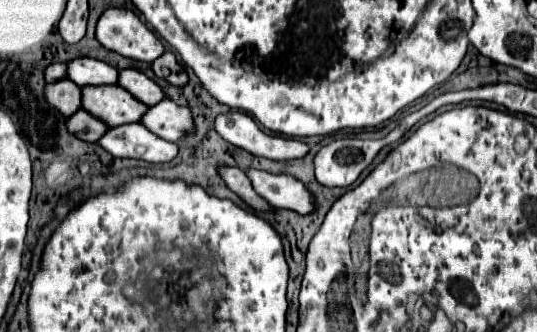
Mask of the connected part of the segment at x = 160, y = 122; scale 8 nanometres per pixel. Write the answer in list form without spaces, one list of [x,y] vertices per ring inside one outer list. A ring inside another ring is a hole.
[[[161,99],[157,105],[149,107],[141,117],[141,123],[155,135],[167,141],[179,141],[185,133],[193,129],[191,111],[173,103],[171,99]]]

